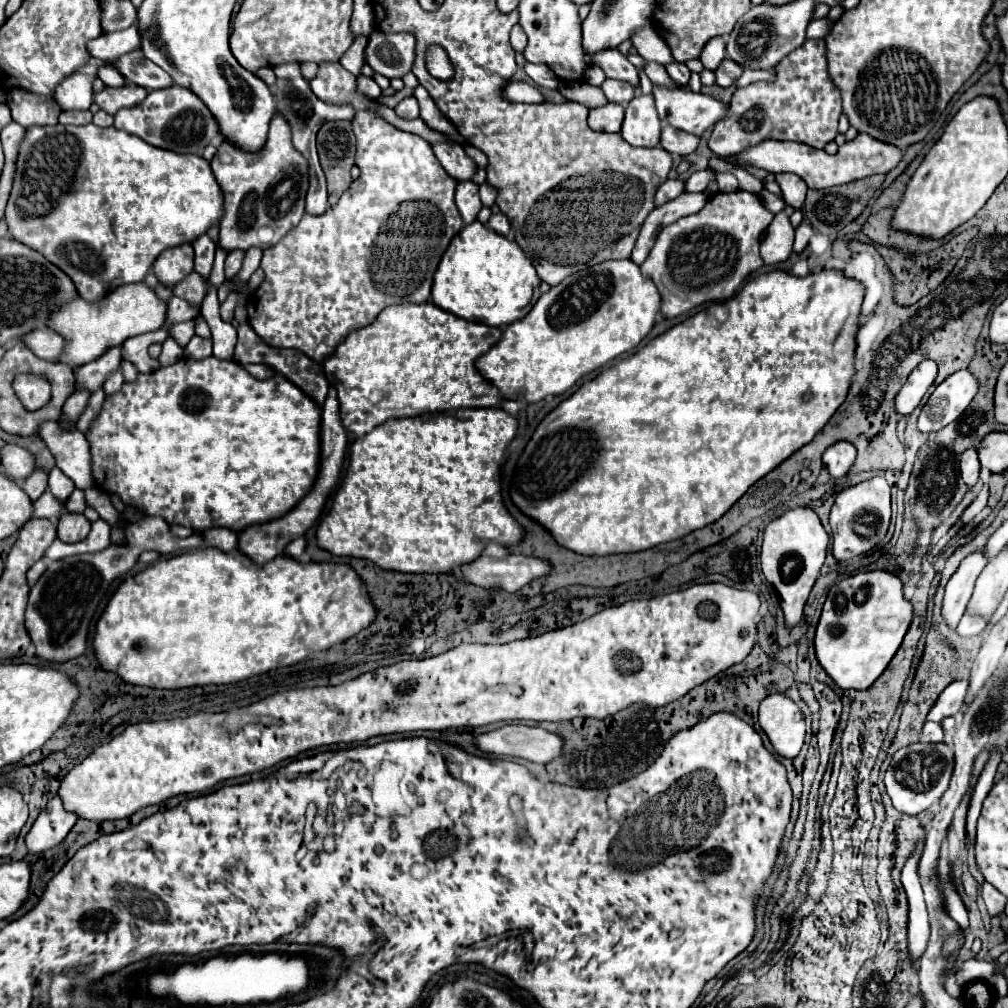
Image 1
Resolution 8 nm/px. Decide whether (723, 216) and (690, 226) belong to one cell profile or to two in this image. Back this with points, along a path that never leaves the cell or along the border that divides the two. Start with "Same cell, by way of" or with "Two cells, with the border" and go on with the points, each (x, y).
Same cell, by way of (706, 216)

